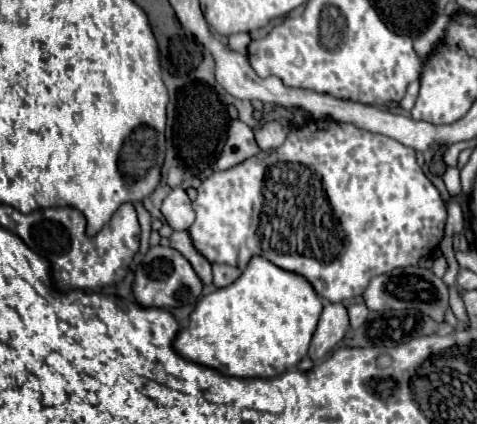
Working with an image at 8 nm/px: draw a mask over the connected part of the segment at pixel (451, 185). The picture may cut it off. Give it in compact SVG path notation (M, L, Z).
M447 167L445 173L443 173L443 181L445 181L445 185L447 185L447 189L449 189L451 195L457 195L457 193L461 191L461 185L459 185L459 171L457 171L457 169Z

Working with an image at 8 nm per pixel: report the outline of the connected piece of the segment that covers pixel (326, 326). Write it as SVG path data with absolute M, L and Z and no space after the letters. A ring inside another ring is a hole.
M327 303L317 331L313 335L311 347L309 347L309 357L319 363L347 333L349 323L347 323L347 309L343 303Z

